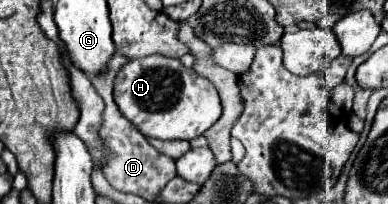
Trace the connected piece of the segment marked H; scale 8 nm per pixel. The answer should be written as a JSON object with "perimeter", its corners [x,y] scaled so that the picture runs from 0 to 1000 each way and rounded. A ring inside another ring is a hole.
{"perimeter":[[[423,270],[330,299],[294,387],[294,495],[340,613],[392,681],[500,681],[546,623],[572,554],[557,426],[459,289]]]}

